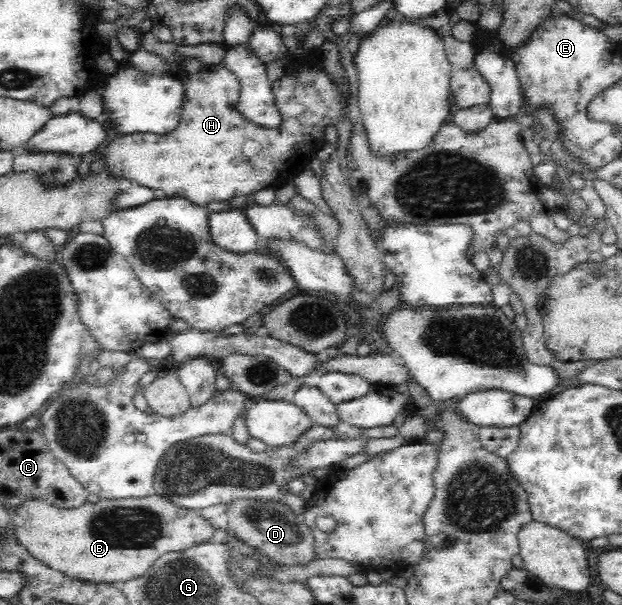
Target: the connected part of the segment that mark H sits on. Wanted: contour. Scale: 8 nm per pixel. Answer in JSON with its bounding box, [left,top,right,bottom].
[102,51,349,207]

